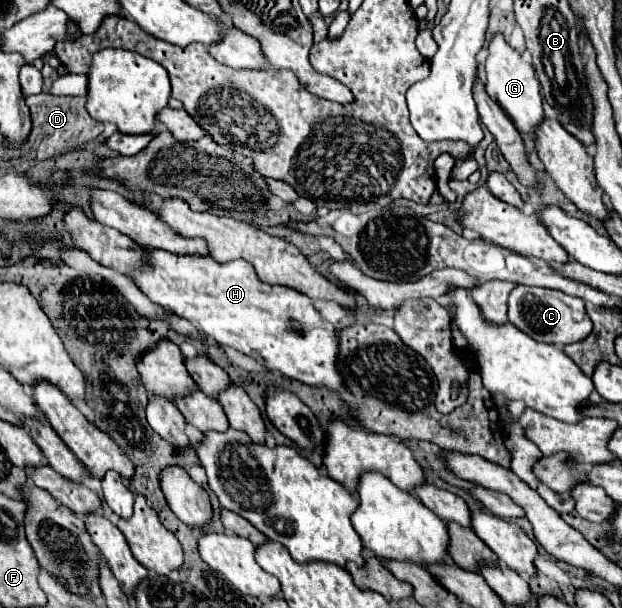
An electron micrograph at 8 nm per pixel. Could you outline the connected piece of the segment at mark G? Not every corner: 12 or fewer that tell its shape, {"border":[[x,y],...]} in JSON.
{"border":[[501,33],[489,41],[485,91],[521,133],[543,119],[533,65]]}

